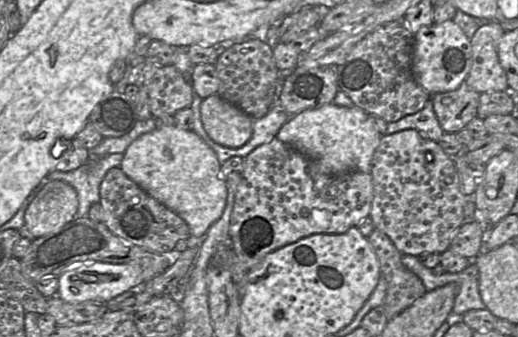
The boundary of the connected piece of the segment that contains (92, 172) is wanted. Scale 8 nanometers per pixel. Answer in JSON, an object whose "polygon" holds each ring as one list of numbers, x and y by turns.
{"polygon":[[110,154,99,160,88,160,87,163,71,172,53,171,47,175,48,181,63,181,77,192,78,211,76,219,87,217,90,207,99,203,99,188,106,173,112,168,120,167,123,154]]}

